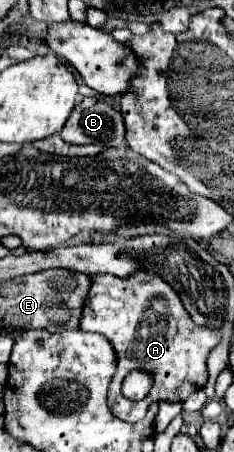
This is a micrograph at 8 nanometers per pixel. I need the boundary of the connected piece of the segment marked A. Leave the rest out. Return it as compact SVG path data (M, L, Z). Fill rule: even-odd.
M137 273L129 281L119 281L117 277L93 277L93 285L89 291L89 299L85 301L85 309L81 315L81 329L89 333L101 333L109 339L117 353L117 373L111 379L107 403L109 409L127 423L137 423L145 417L149 403L153 401L185 401L189 393L201 389L207 383L207 357L211 349L217 345L217 337L209 329L197 329L193 325L189 313L181 305L177 293L159 277L149 273ZM133 369L143 369L153 375L153 387L143 401L131 401L121 393L121 385L127 373Z

